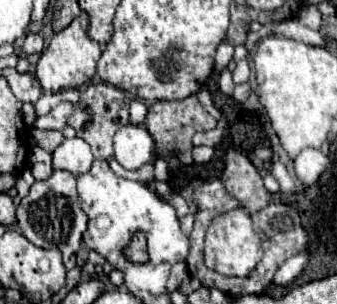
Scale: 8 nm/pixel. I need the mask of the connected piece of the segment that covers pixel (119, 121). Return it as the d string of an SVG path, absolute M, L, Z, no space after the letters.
M107 83L89 85L81 93L81 101L75 103L75 111L69 117L69 125L77 131L77 137L85 139L91 145L91 151L97 159L111 159L113 157L113 137L119 127L129 123L129 97L119 91L119 87L111 87Z

